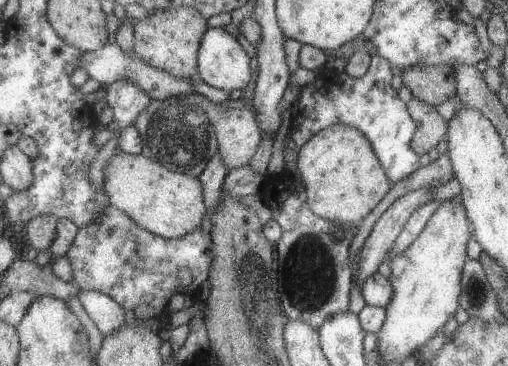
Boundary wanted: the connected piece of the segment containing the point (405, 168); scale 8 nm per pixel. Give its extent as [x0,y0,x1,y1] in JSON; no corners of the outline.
[288,55,419,183]

